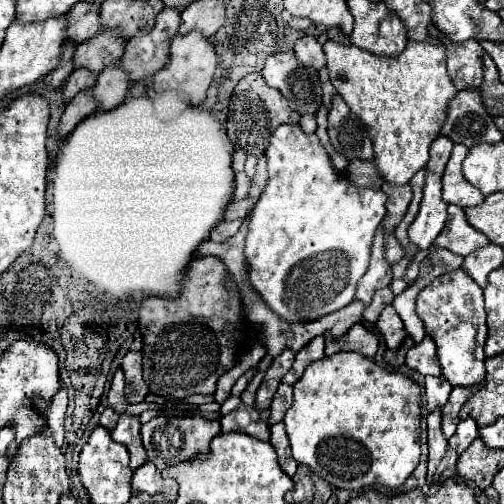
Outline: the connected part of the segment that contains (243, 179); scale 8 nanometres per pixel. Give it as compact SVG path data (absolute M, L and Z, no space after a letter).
M239 172L239 174L235 176L235 194L233 194L233 198L235 198L235 200L243 200L243 198L247 198L249 188L251 188L251 180L249 180L249 176L247 176L245 172Z

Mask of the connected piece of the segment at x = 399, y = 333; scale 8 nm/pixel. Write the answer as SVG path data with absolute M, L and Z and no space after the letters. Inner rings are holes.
M391 304L381 312L377 320L377 330L383 334L389 348L397 348L403 342L403 338L407 336L407 330Z

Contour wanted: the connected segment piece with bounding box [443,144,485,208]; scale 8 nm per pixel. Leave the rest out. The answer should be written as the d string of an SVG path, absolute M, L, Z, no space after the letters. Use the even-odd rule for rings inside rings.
M455 144L451 158L447 162L445 174L443 174L443 200L447 204L457 204L461 208L469 208L469 206L477 206L483 202L483 194L465 180L465 176L461 174L461 162L467 156L467 148L463 144Z

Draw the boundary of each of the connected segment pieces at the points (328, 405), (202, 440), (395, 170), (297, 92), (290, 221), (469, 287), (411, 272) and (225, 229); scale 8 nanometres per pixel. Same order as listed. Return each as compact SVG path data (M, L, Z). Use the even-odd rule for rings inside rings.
M337 352L309 364L305 374L293 384L293 406L285 414L283 424L287 428L293 458L321 474L335 488L359 490L373 484L399 488L419 464L419 386L409 376L389 372L357 352Z
M155 416L153 420L141 426L141 438L143 438L145 452L149 460L157 466L157 470L163 470L165 466L173 466L197 454L207 452L211 438L217 436L219 432L221 432L221 426L217 420L211 422L201 416Z
M327 40L323 50L327 56L331 84L343 96L351 112L361 118L369 130L377 170L381 170L381 176L391 184L407 184L421 168L425 168L431 144L441 134L441 126L445 124L445 110L449 110L453 94L457 94L457 88L445 68L445 46L409 40L399 56L377 56L359 46L343 46L335 40Z
M293 50L277 52L267 58L263 78L269 86L281 90L299 114L315 114L321 104L321 84L317 70L297 62Z
M299 124L277 126L265 156L269 182L249 216L245 244L249 280L283 320L311 322L355 300L357 284L369 266L375 230L385 218L385 194L373 188L355 188L347 176L333 168L331 156L321 146L317 134L305 134Z
M457 268L437 276L417 296L417 316L423 320L427 336L437 344L437 358L443 376L451 386L473 386L485 378L485 354L483 346L487 340L487 322L483 306L483 290Z
M430 249L421 250L414 256L404 276L404 279L406 281L416 280L416 278L418 277L418 270L419 270L420 264L424 260L424 258L429 255L429 252L431 252Z
M237 219L233 221L220 222L211 232L211 240L215 242L225 242L238 232L243 220ZM233 232L233 234L231 234Z

